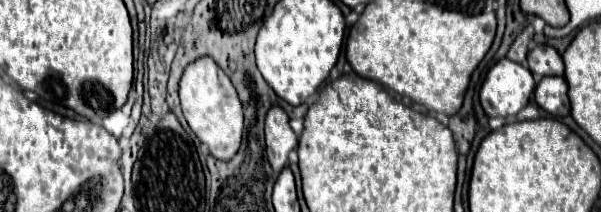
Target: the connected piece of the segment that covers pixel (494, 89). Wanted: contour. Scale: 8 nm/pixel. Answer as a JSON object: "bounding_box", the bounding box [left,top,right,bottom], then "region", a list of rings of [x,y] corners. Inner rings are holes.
{"bounding_box":[480,59,536,117],"region":[[[510,59],[498,61],[480,89],[480,103],[490,117],[516,117],[530,103],[536,89],[534,75]]]}

